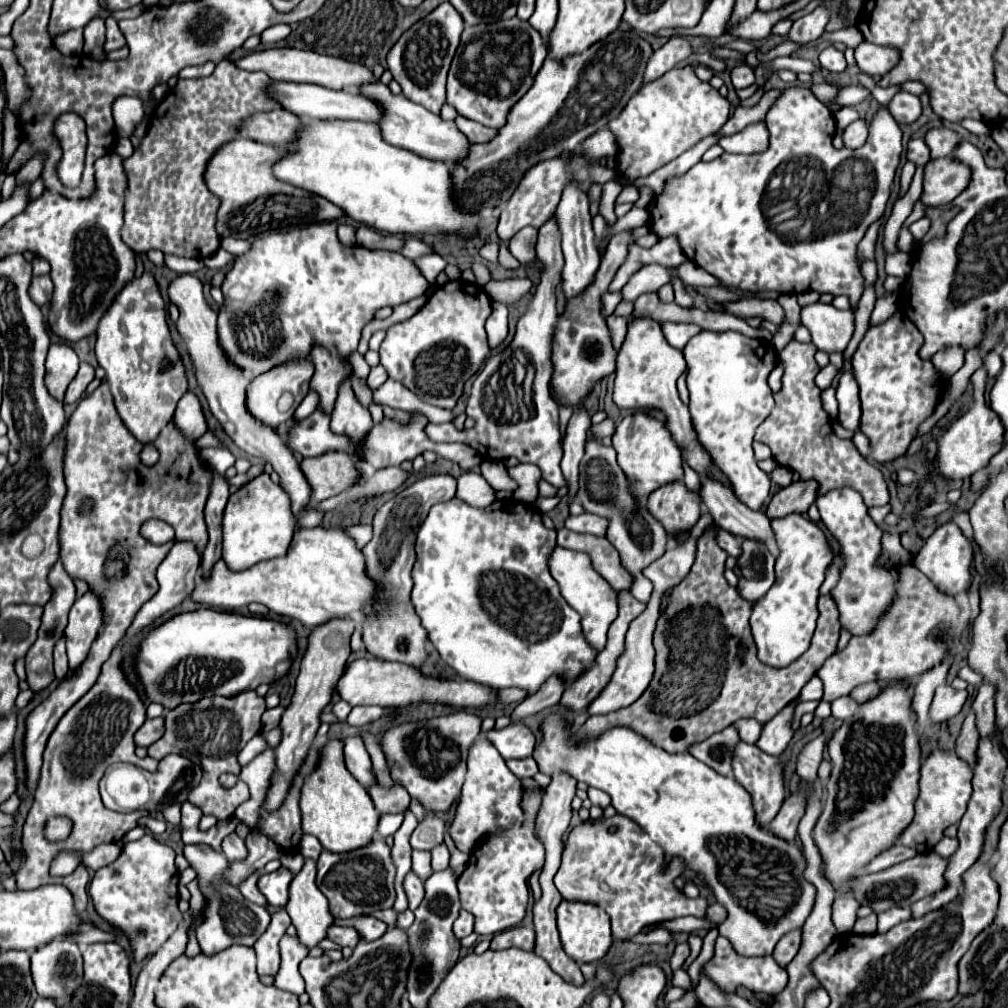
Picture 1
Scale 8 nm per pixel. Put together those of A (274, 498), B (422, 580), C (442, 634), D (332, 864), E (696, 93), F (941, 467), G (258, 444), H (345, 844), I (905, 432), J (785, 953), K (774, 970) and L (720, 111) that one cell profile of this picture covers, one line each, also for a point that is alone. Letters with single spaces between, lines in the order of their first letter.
A
B C
D
E L
F
G
H
I
J
K

